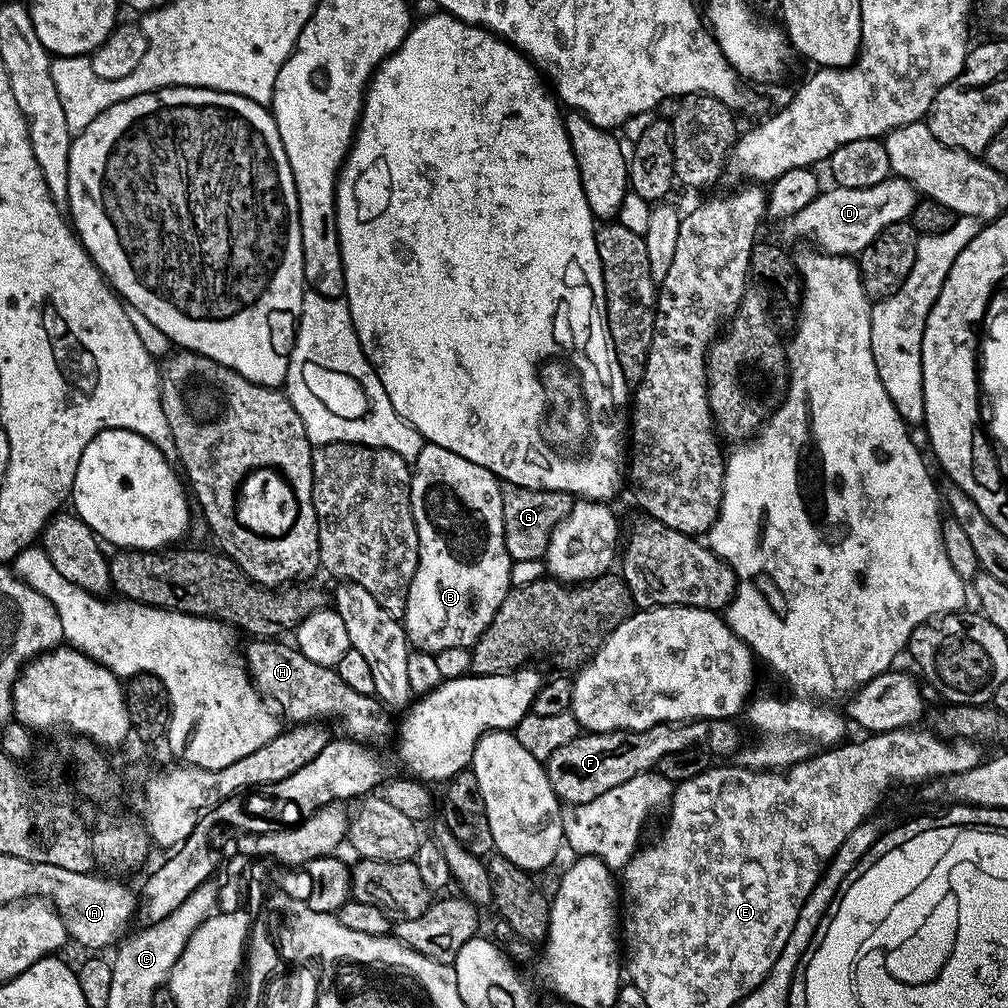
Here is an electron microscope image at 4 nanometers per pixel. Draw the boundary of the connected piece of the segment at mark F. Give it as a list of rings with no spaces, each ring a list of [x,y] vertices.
[[[731,719],[685,720],[682,724],[659,724],[646,730],[579,734],[554,750],[546,761],[550,786],[565,805],[593,803],[594,798],[606,790],[629,781],[635,775],[653,771],[666,754],[703,746],[717,757],[730,755],[736,747],[741,747],[740,732],[732,724],[735,723]]]

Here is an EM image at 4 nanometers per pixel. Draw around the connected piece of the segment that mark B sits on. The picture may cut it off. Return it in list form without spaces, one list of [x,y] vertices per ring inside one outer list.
[[[425,443],[411,469],[410,502],[420,553],[402,617],[408,643],[413,649],[433,654],[450,647],[471,649],[486,626],[490,626],[512,588],[510,570],[513,561],[506,550],[504,537],[502,484],[494,473],[486,470],[486,466],[478,466],[478,462],[470,462],[470,458],[462,458],[462,454],[454,454],[454,450],[446,450],[437,444]]]

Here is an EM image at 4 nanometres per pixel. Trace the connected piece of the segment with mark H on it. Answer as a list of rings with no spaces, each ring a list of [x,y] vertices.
[[[256,638],[248,643],[244,649],[244,664],[256,691],[273,705],[278,704],[277,709],[281,715],[286,715],[292,720],[291,723],[311,723],[323,720],[326,716],[336,716],[340,718],[345,731],[343,733],[363,744],[384,742],[391,732],[393,735],[394,724],[392,728],[385,705],[375,695],[362,695],[356,690],[350,690],[335,668],[311,662],[293,645],[280,644],[284,642]]]

